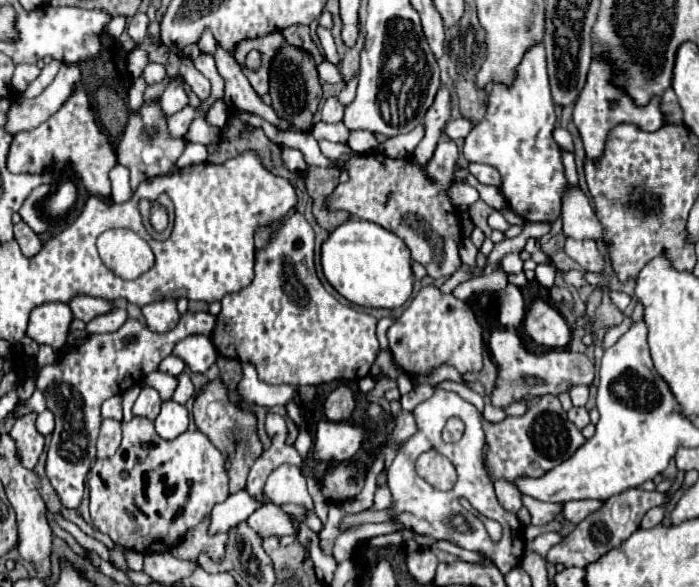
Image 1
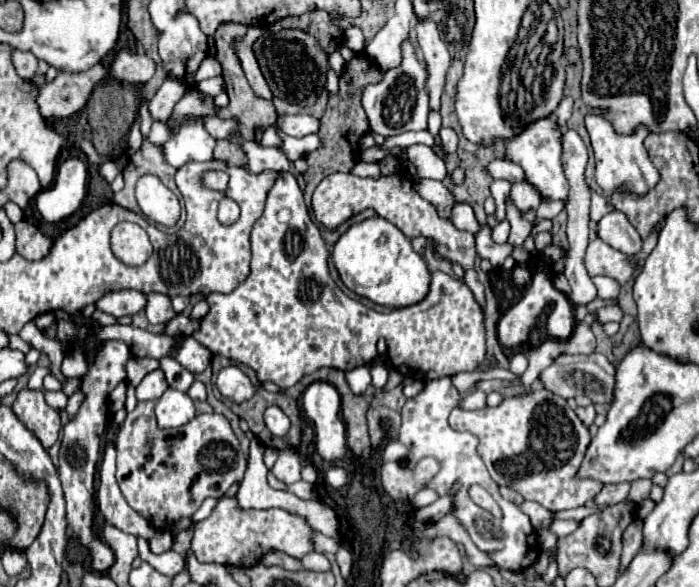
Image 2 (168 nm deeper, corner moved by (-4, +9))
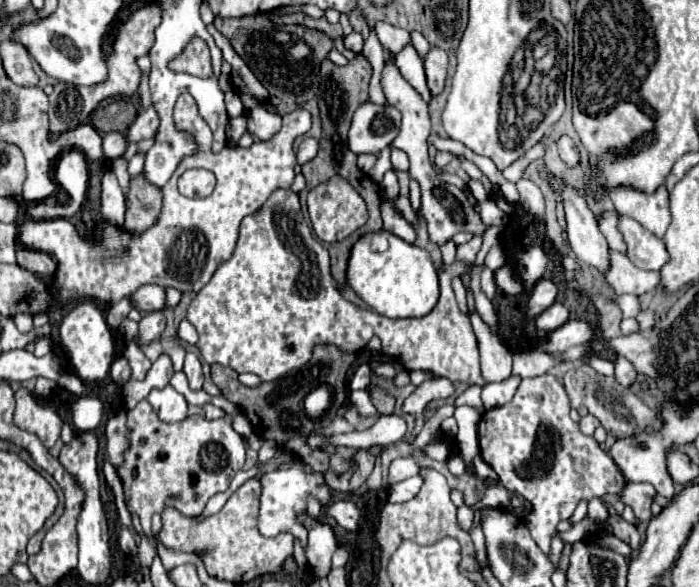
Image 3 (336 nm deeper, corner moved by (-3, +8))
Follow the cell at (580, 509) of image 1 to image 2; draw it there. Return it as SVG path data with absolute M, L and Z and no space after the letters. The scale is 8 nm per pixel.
M624 482L624 484L610 484L610 486L604 486L600 490L600 494L596 494L594 502L598 506L608 506L608 504L618 504L622 500L628 498L628 490L630 490L630 484Z

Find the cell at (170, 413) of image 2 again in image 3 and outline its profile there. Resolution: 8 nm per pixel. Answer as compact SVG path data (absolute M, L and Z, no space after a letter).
M171 385L151 391L147 401L151 403L151 407L159 415L159 419L165 423L177 423L187 417L187 401Z

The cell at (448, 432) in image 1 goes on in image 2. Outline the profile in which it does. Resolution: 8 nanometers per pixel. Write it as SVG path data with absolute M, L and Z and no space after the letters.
M544 388L530 392L526 398L506 398L496 408L482 408L482 410L452 410L450 414L450 426L454 430L468 430L480 438L480 458L484 460L492 480L498 486L508 486L524 496L524 500L538 502L550 512L568 510L584 506L584 502L592 500L602 484L590 478L576 480L576 472L580 468L580 462L584 458L584 452L590 444L590 432L580 422L580 418L574 414L574 410L568 406L568 402Z

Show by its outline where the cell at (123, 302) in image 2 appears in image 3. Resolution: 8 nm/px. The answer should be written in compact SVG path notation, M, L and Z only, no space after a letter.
M143 285L133 293L135 305L139 311L143 313L153 313L153 311L161 311L165 307L165 289L159 285Z

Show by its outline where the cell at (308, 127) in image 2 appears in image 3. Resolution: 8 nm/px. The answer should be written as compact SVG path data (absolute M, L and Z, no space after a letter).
M303 139L301 145L299 145L299 151L297 151L297 163L307 163L311 161L315 155L317 155L317 149L319 149L319 143L317 139Z

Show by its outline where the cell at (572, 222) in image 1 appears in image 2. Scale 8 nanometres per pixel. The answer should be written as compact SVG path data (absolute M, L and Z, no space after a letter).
M610 212L596 224L596 234L600 240L608 242L612 248L624 254L636 254L642 248L640 234L632 228L622 212Z

